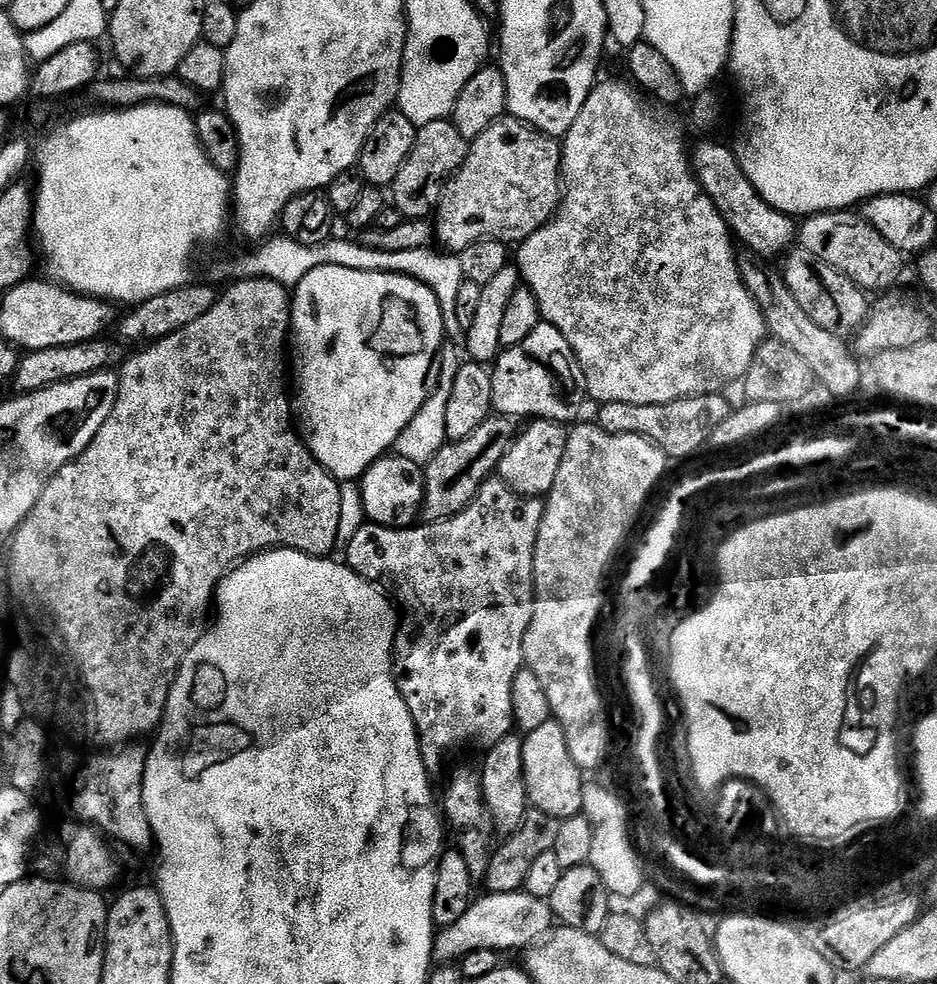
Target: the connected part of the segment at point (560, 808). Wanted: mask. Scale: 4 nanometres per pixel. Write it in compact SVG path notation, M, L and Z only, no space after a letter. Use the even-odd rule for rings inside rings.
M550 719L546 722L546 726L538 726L538 730L527 733L523 741L524 781L529 805L559 821L581 815L584 807L582 790L586 783L586 776L580 771L574 758L570 758L570 750L566 746L562 726L557 724L555 719Z

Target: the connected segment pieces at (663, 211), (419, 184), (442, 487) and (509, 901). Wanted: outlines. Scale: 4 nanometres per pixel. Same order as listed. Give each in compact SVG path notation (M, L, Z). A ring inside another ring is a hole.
M600 82L592 89L578 118L574 118L574 126L570 126L570 130L562 137L560 207L543 228L524 239L519 245L520 253L517 256L515 253L514 260L516 258L515 263L520 269L527 291L536 300L539 315L547 323L553 324L566 338L582 377L583 391L585 388L596 399L597 405L626 402L638 406L654 406L675 404L678 400L708 398L711 392L718 391L723 384L728 384L731 380L739 381L743 377L756 353L756 347L766 339L764 313L740 278L738 256L737 253L732 253L734 237L718 214L714 202L696 180L689 157L685 155L684 140L680 137L679 130L666 117L651 112L643 104L645 101L629 88L624 84Z
M451 119L419 125L414 150L410 150L410 158L406 158L402 170L398 170L398 178L394 178L390 186L391 207L396 208L405 220L429 219L435 213L448 181L463 166L468 156L468 146L469 141L458 134Z
M489 415L488 419L483 420L472 434L461 440L445 442L434 453L432 459L427 461L424 468L424 500L418 513L419 519L423 523L437 524L439 520L449 520L450 517L461 512L476 497L476 492L484 484L484 481L497 471L499 462L504 457L504 451L508 449L508 445L514 439L514 427L512 428L512 424L513 421L507 416Z
M526 891L511 892L510 894L494 894L488 892L484 897L473 899L471 906L454 922L454 926L439 929L434 936L434 956L440 962L459 962L464 959L466 954L474 950L494 950L501 954L507 954L511 948L531 949L533 946L541 943L553 931L554 917L552 908L547 900L534 898Z

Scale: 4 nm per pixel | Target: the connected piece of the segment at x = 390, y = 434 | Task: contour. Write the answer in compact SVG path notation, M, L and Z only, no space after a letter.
M318 266L314 270L310 270L310 274L306 274L306 278L302 278L299 284L295 285L294 291L291 293L290 299L292 301L292 327L290 329L291 339L296 340L296 384L294 380L294 395L291 397L292 414L295 423L298 425L298 431L303 439L304 444L312 451L312 456L328 471L332 476L341 482L356 482L363 476L369 466L375 460L379 460L381 456L385 455L395 445L396 440L402 434L402 430L406 430L406 426L418 414L418 410L424 405L425 400L430 395L430 387L428 388L428 371L433 371L434 365L438 360L438 352L435 352L432 347L436 344L436 328L438 332L438 325L441 323L442 317L440 314L440 307L434 298L434 294L426 286L422 286L417 280L411 280L409 276L399 276L393 272L363 272L362 270L346 270L346 266Z

